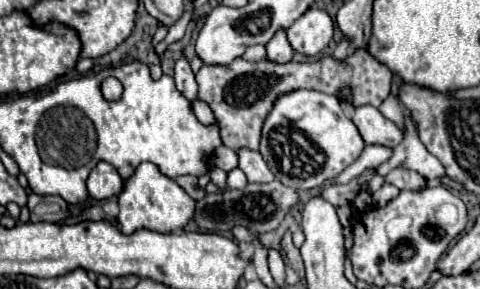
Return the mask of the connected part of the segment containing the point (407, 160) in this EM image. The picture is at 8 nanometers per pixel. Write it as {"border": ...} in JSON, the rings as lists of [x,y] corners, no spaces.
{"border":[[[404,114],[404,140],[400,142],[400,146],[394,148],[394,154],[388,162],[384,162],[382,166],[378,166],[380,176],[386,176],[390,170],[398,168],[398,166],[406,166],[408,170],[414,170],[418,174],[422,174],[426,180],[432,178],[440,178],[446,186],[464,192],[460,184],[452,182],[446,174],[444,174],[444,166],[440,164],[440,160],[436,156],[432,156],[426,146],[420,142],[418,134],[416,134],[416,126],[410,118],[410,114]]]}

